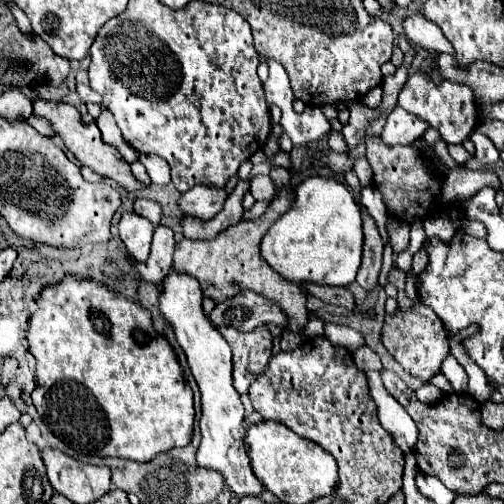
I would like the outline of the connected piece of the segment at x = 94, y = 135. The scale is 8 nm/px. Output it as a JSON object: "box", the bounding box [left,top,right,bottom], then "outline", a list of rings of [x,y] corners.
{"box":[33,100,143,192],"outline":[[[35,100],[35,102],[33,102],[33,116],[49,120],[53,132],[63,140],[63,144],[75,154],[75,158],[77,158],[83,166],[89,166],[93,172],[115,180],[119,186],[123,186],[123,188],[129,190],[129,192],[143,188],[143,184],[139,184],[139,182],[135,180],[135,176],[131,174],[131,168],[129,168],[129,164],[123,160],[123,156],[119,154],[119,150],[117,150],[115,146],[103,142],[97,124],[95,124],[95,122],[85,124],[85,122],[81,120],[81,114],[79,114],[79,110],[77,110],[75,106],[65,104],[65,102]]]}

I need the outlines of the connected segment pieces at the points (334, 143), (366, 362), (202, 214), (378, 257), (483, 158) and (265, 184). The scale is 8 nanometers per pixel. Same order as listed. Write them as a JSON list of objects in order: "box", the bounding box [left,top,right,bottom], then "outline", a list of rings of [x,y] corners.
[{"box":[329,130,351,152],"outline":[[[331,130],[329,132],[329,146],[331,146],[335,152],[351,150],[351,148],[349,148],[349,144],[347,144],[347,140],[345,140],[345,136],[343,136],[341,132],[335,132],[335,130]]]},{"box":[353,346,383,370],"outline":[[[361,346],[359,350],[355,350],[353,360],[359,370],[383,370],[379,356],[375,356],[375,352],[367,346]]]},{"box":[179,186,225,222],"outline":[[[195,186],[179,198],[179,208],[183,216],[201,218],[203,222],[211,220],[225,204],[225,190],[213,190],[207,186]]]},{"box":[357,206,383,290],"outline":[[[361,206],[361,216],[363,216],[365,244],[363,244],[362,262],[357,273],[357,283],[361,284],[365,290],[371,290],[377,284],[377,278],[381,272],[383,240],[381,240],[375,220],[371,218],[371,214],[365,206]]]},{"box":[469,130,499,168],"outline":[[[475,130],[471,136],[469,136],[471,140],[473,140],[473,144],[475,144],[475,158],[485,166],[485,168],[491,168],[497,160],[499,160],[499,150],[493,146],[493,142],[485,136],[485,134],[481,134],[479,130]]]},{"box":[249,176,275,200],"outline":[[[255,176],[251,180],[251,188],[249,192],[253,194],[255,200],[271,200],[275,196],[275,186],[273,186],[273,180],[269,176]]]}]

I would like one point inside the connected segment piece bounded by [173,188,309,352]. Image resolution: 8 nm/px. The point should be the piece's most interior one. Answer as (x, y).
(231, 260)

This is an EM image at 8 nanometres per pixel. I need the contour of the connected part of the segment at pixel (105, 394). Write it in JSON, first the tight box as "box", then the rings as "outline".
{"box":[27,276,195,462],"outline":[[[65,276],[59,284],[47,286],[41,292],[41,298],[37,300],[39,310],[31,316],[29,320],[29,332],[27,332],[27,340],[29,340],[29,352],[35,356],[37,366],[35,366],[35,378],[37,378],[37,388],[33,390],[31,398],[33,404],[37,408],[37,412],[41,414],[43,422],[49,426],[49,430],[63,440],[69,448],[73,448],[79,454],[91,454],[91,456],[101,456],[101,458],[125,458],[125,460],[133,460],[133,462],[149,462],[153,460],[157,454],[169,452],[171,448],[177,446],[187,446],[191,442],[191,432],[193,432],[193,416],[195,416],[195,408],[193,408],[193,392],[191,386],[185,382],[181,366],[175,358],[175,352],[171,348],[171,344],[155,332],[153,324],[151,324],[151,314],[149,310],[145,310],[143,306],[129,302],[123,296],[111,294],[103,284],[97,284],[93,280],[81,280],[75,276]]]}

